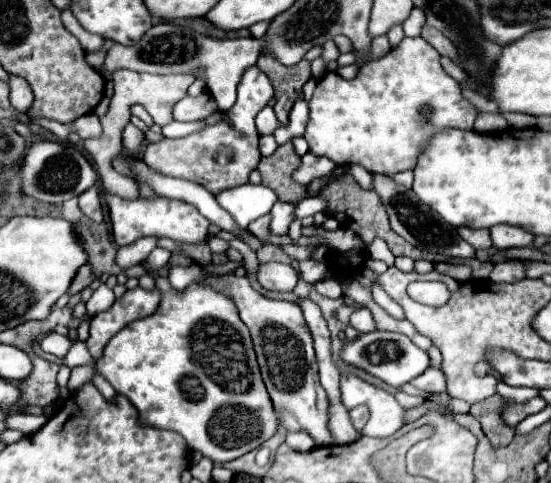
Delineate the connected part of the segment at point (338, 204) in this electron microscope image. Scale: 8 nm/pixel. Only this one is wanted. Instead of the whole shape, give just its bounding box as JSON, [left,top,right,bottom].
[321,174,417,258]

